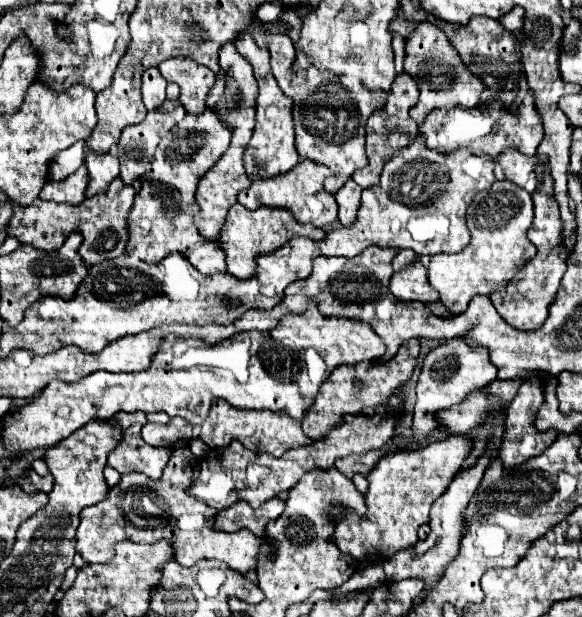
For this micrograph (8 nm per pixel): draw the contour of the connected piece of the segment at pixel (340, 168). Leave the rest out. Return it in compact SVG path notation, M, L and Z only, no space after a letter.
M253 28L253 38L259 46L269 50L273 76L279 80L281 90L293 98L293 120L295 120L295 146L303 160L323 164L331 168L329 180L325 180L325 190L335 194L355 170L367 164L365 156L365 124L371 112L383 108L387 92L375 88L369 90L359 80L351 76L335 76L327 70L295 70L293 62L296 52L293 42L285 34L273 34Z

